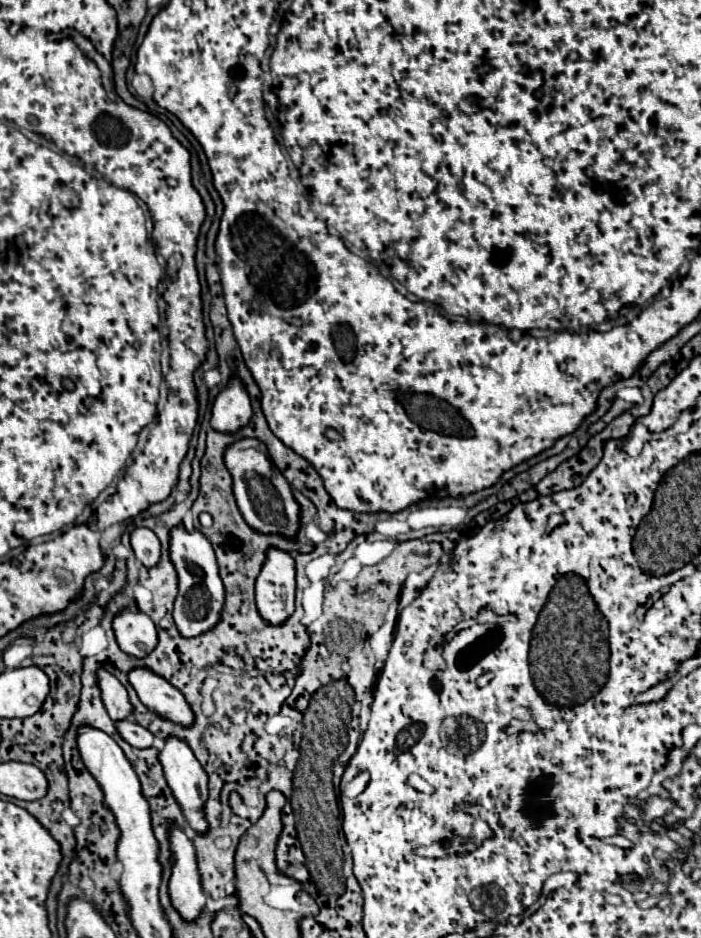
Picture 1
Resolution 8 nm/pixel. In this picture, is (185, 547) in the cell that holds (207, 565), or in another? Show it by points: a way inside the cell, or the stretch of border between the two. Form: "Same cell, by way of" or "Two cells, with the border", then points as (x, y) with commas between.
Same cell, by way of (197, 554)

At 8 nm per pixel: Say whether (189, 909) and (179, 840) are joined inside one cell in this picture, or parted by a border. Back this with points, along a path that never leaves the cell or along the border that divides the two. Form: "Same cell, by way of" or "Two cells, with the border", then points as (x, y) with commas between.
Same cell, by way of (184, 875)

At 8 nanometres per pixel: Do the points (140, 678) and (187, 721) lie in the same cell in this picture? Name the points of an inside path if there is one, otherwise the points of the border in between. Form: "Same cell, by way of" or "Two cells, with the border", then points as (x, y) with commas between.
Same cell, by way of (164, 703)

